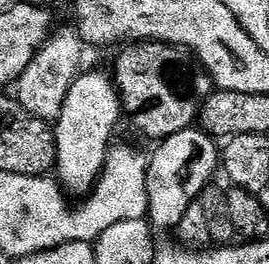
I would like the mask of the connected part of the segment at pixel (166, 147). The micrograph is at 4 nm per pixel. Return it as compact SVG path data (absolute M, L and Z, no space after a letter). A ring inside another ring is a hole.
M191 129L172 133L167 139L161 140L157 144L158 152L155 153L154 159L149 160L150 168L150 210L148 219L155 228L170 227L177 228L179 220L188 212L188 207L195 203L207 187L211 186L214 170L220 167L220 147L213 135L206 134L201 129Z

